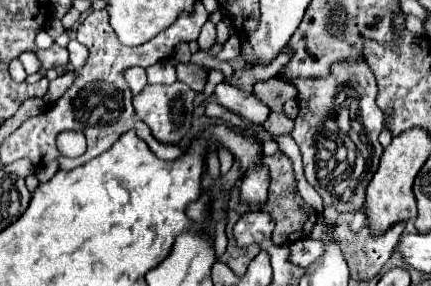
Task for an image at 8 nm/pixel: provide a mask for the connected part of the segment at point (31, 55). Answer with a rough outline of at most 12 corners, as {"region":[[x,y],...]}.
{"region":[[33,51],[20,54],[26,73],[36,73],[40,61]]}

